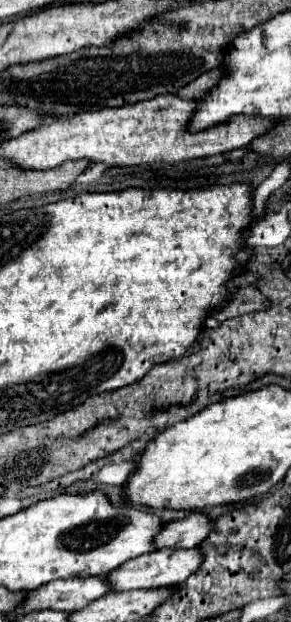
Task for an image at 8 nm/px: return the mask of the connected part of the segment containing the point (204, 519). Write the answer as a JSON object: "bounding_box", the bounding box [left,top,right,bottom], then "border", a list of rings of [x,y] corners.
{"bounding_box":[152,514,210,548],"border":[[[188,514],[182,520],[168,522],[152,540],[154,548],[194,548],[210,532],[210,518],[206,514]]]}

